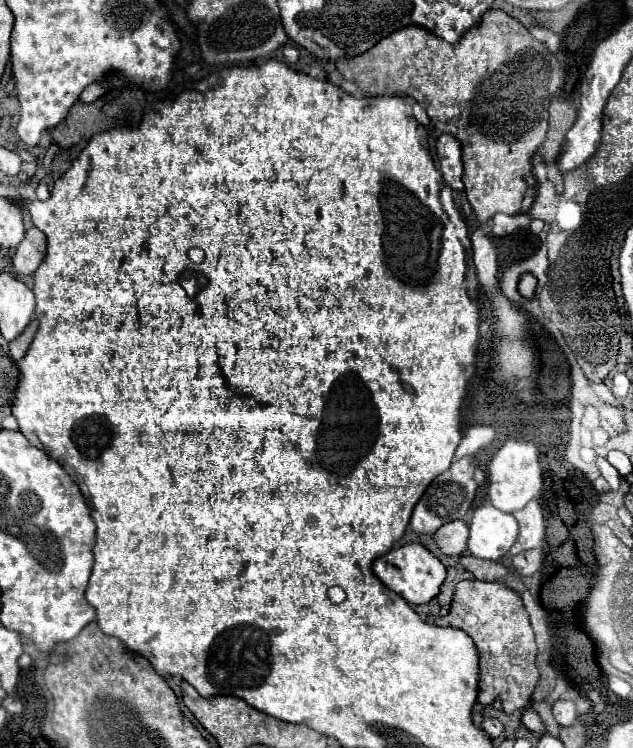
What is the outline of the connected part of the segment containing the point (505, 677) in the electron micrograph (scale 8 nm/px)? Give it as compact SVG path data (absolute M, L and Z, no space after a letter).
M459 581L459 593L453 595L449 613L437 621L437 625L457 627L465 631L479 649L479 703L487 705L497 697L503 703L507 715L523 709L531 703L533 691L539 683L539 671L535 667L535 635L529 623L529 615L523 607L521 597L511 589L483 589L483 583Z

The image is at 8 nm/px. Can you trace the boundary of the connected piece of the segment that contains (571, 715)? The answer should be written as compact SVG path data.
M555 701L553 703L553 715L557 719L559 725L567 727L577 719L577 711L575 711L575 703L573 701Z

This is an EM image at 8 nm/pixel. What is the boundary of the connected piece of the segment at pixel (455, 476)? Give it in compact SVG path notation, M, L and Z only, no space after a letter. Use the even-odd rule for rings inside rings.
M463 457L451 463L451 467L441 473L439 477L433 479L433 483L427 487L427 491L423 493L423 497L419 499L419 503L413 509L411 515L411 529L415 533L425 533L431 535L435 533L441 525L455 521L455 519L463 519L475 499L475 491L477 491L477 483L473 481L473 471L475 471L475 461L473 457Z

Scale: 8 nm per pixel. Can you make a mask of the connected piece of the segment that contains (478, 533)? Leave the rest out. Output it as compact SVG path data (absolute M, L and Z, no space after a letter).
M481 505L469 523L467 551L479 559L501 559L517 539L517 521L513 515Z

